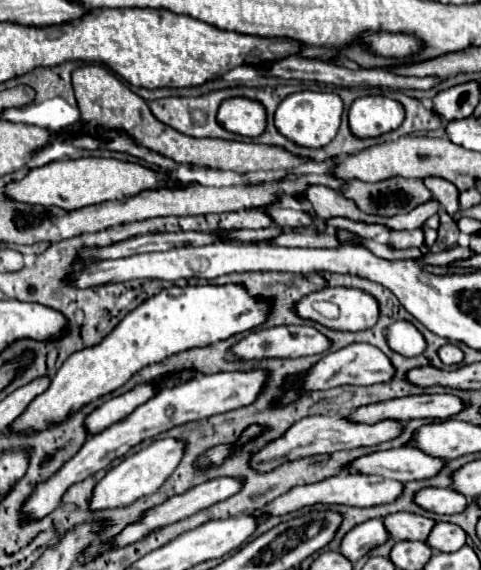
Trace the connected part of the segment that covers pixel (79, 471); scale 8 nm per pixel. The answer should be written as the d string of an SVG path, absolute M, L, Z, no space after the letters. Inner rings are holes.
M253 369L253 371L197 375L195 379L187 381L187 383L165 387L153 399L149 399L147 403L137 407L127 419L111 425L103 433L97 433L97 435L89 437L85 441L85 445L77 451L77 455L73 455L53 477L49 477L47 481L41 481L33 489L33 493L27 497L27 501L21 507L21 519L25 519L25 521L41 521L41 519L45 519L49 513L53 513L59 507L65 491L73 483L79 483L79 481L87 479L89 475L97 473L99 469L105 469L111 461L123 457L131 447L135 447L143 439L155 437L155 435L171 429L171 427L183 425L187 421L213 417L213 415L227 413L227 411L233 411L233 409L239 409L239 407L255 403L255 399L263 391L267 379L269 379L269 371L267 369Z

